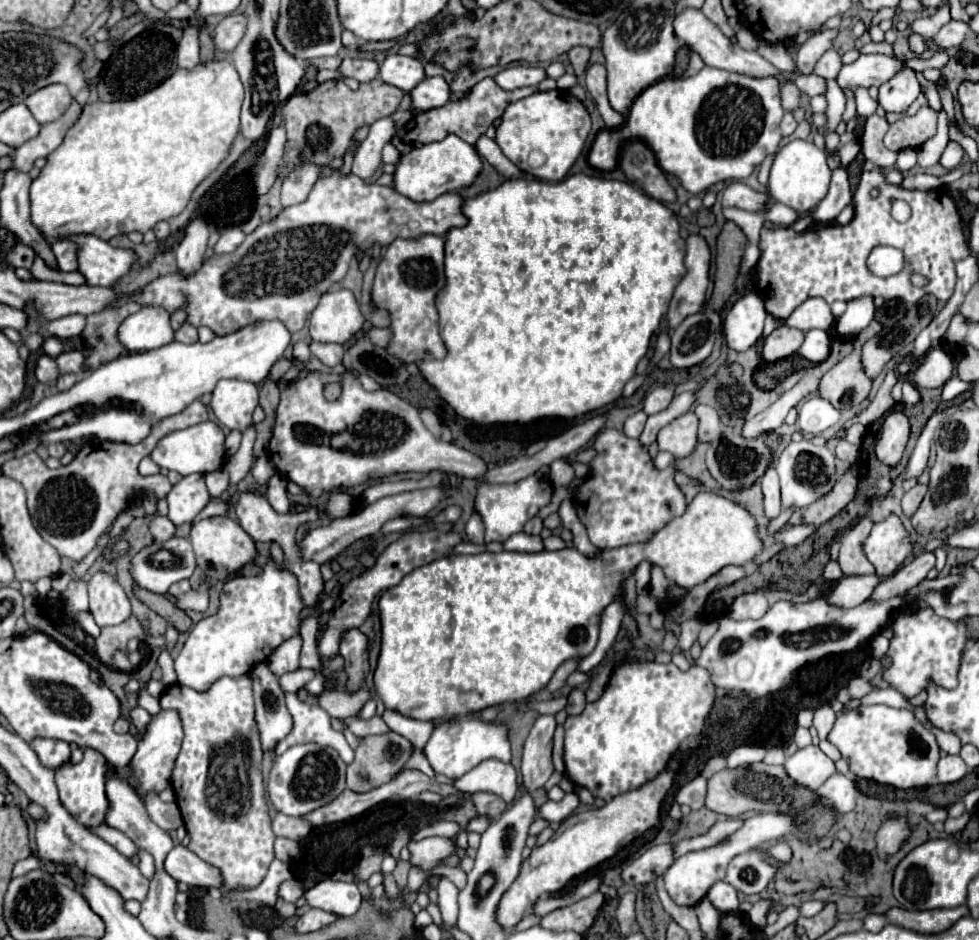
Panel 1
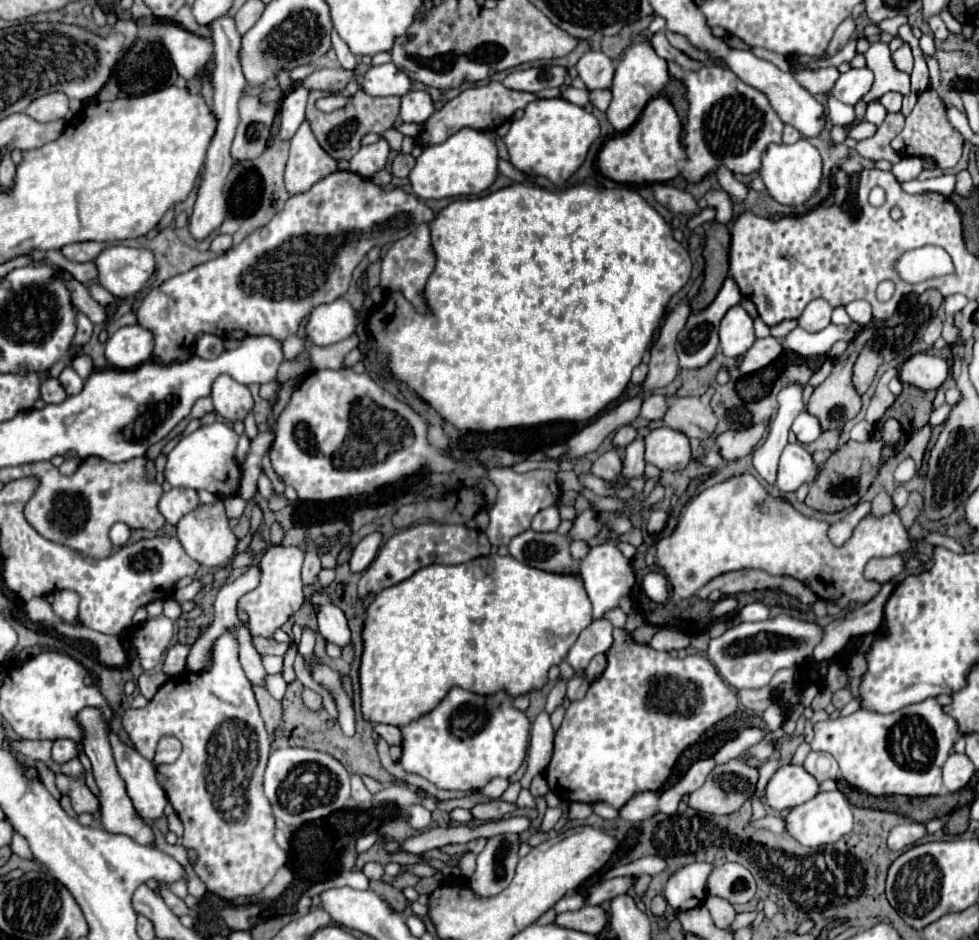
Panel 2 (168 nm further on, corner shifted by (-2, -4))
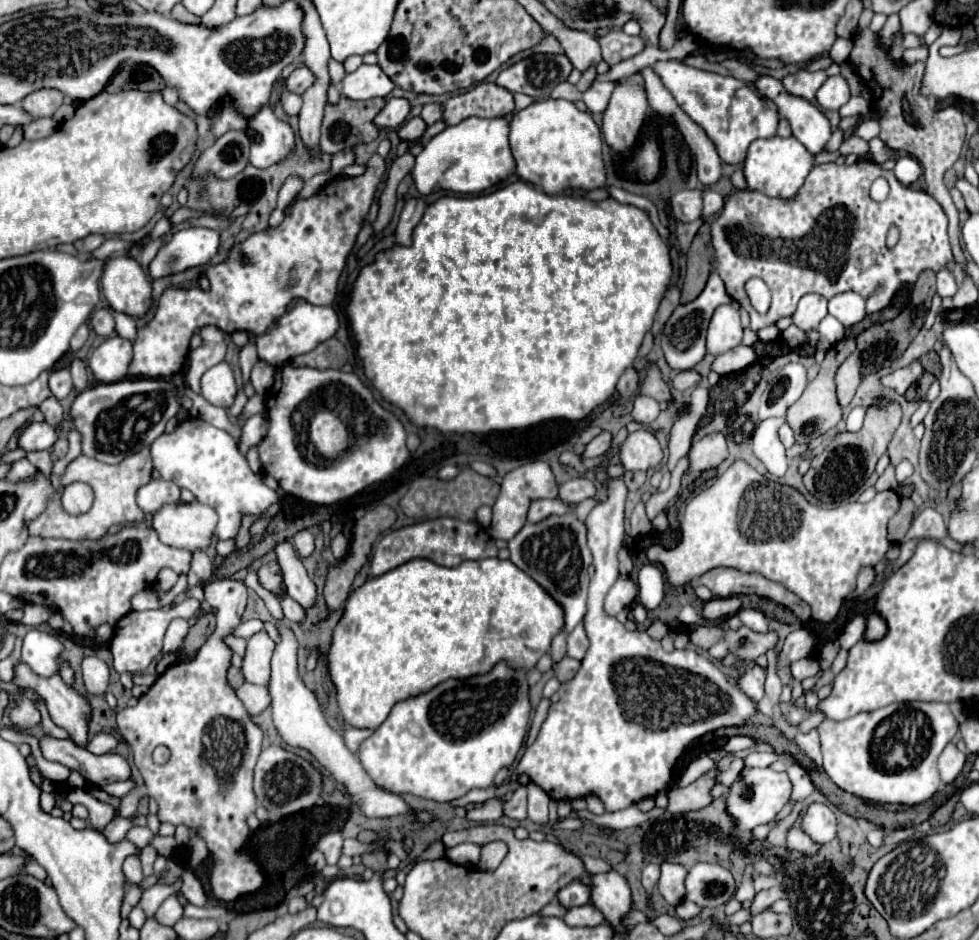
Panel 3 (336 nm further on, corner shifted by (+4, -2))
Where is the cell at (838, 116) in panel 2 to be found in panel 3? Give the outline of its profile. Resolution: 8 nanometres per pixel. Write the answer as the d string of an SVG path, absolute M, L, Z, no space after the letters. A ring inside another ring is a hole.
M852 97L846 105L842 105L838 109L838 113L840 113L840 117L848 117L848 115L856 115L856 113L864 115L868 109L870 109L870 103L868 101L864 101L862 97Z

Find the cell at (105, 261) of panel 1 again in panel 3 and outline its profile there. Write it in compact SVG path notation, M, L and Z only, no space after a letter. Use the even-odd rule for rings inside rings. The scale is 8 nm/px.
M108 257L104 261L100 285L108 305L130 317L144 315L152 303L152 287L142 265L134 257Z

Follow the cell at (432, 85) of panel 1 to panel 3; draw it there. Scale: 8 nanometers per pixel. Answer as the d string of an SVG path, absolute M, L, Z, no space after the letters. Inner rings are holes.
M392 97L388 99L386 107L380 111L380 115L376 115L374 123L380 127L380 129L396 129L398 125L402 125L406 121L410 113L410 101L404 99L404 97Z

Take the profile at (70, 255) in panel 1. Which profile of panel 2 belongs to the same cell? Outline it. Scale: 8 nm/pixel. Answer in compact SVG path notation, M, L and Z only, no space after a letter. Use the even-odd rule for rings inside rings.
M88 241L88 243L74 243L74 245L66 245L62 249L62 255L70 261L78 261L78 263L86 263L98 257L98 253L102 253L106 249L104 243L96 243L96 241Z

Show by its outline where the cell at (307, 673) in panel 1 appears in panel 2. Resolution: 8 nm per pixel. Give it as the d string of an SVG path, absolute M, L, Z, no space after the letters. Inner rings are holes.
M266 675L266 691L274 697L274 699L282 699L284 697L284 693L286 693L286 687L288 687L288 683L284 681L284 677L282 675Z

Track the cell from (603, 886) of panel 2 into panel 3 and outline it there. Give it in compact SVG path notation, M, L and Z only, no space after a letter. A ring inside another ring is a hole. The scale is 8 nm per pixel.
M572 881L568 887L560 889L560 893L558 893L558 901L566 909L590 903L590 897L592 897L592 887L582 881Z

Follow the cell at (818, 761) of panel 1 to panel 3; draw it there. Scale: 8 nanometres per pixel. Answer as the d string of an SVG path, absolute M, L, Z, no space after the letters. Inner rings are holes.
M770 767L766 769L746 769L744 779L736 781L730 789L728 795L728 813L736 819L736 829L754 829L762 823L768 823L774 819L774 815L790 801L792 795L792 783L788 775L782 771L772 771Z

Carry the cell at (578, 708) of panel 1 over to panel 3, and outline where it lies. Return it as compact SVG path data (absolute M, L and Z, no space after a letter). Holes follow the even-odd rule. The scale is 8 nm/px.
M564 657L564 659L562 659L558 665L554 665L554 671L556 671L558 681L560 681L560 683L570 681L570 679L576 675L578 667L580 667L580 661L570 659L570 657Z

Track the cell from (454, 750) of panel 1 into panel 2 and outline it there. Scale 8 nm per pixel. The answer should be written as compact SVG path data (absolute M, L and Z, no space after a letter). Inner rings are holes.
M452 687L430 713L424 713L412 723L400 727L402 755L398 763L404 767L404 771L428 779L438 789L468 793L472 789L480 789L494 777L510 777L518 771L526 757L526 747L530 739L528 731L530 721L526 713L514 707L514 699L506 691L498 691L494 695L478 695L462 687Z

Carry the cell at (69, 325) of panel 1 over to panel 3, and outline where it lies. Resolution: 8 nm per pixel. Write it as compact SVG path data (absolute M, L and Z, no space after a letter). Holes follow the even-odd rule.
M80 325L80 327L78 327L78 331L74 333L72 341L70 341L72 351L78 351L78 349L86 343L86 339L88 339L88 325Z

